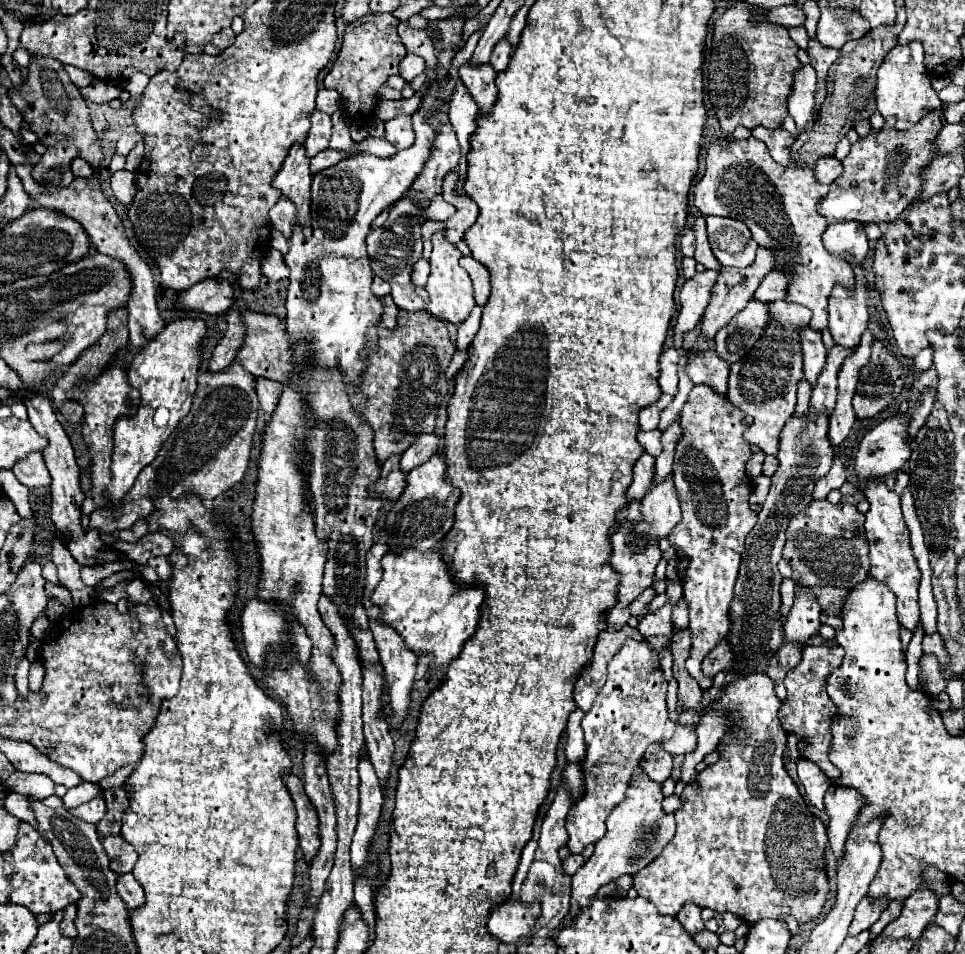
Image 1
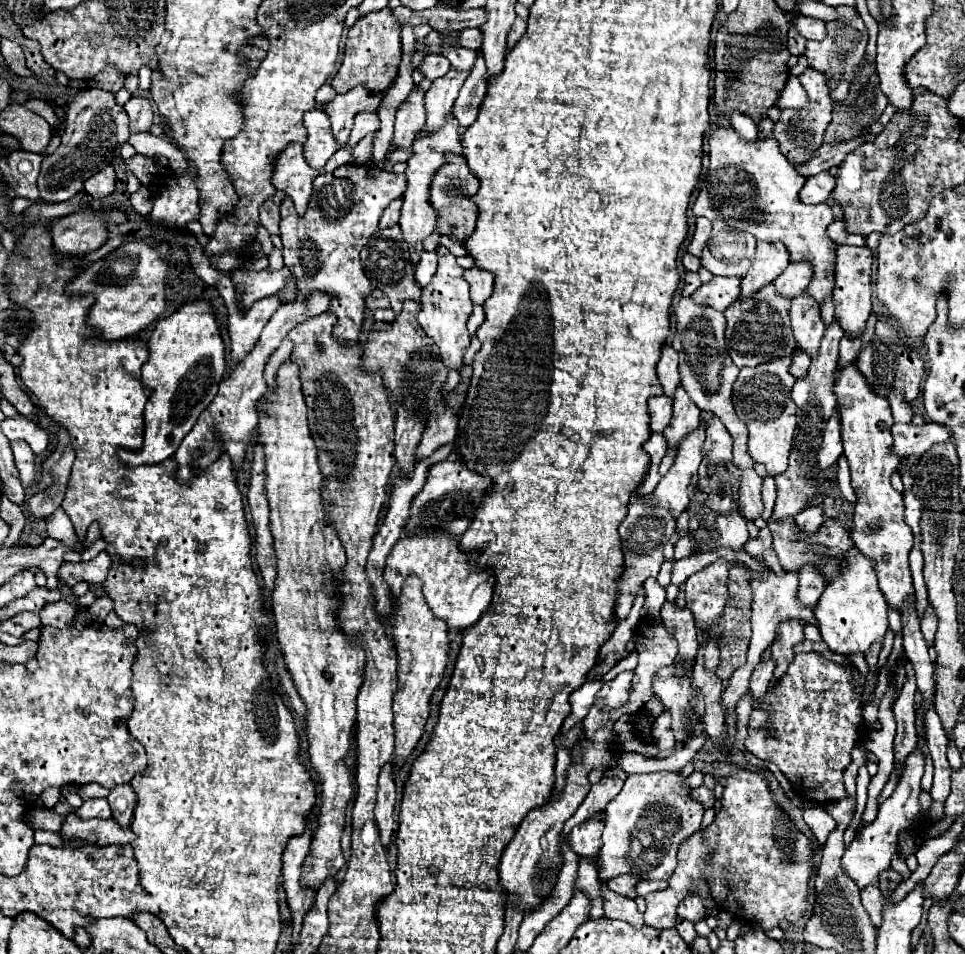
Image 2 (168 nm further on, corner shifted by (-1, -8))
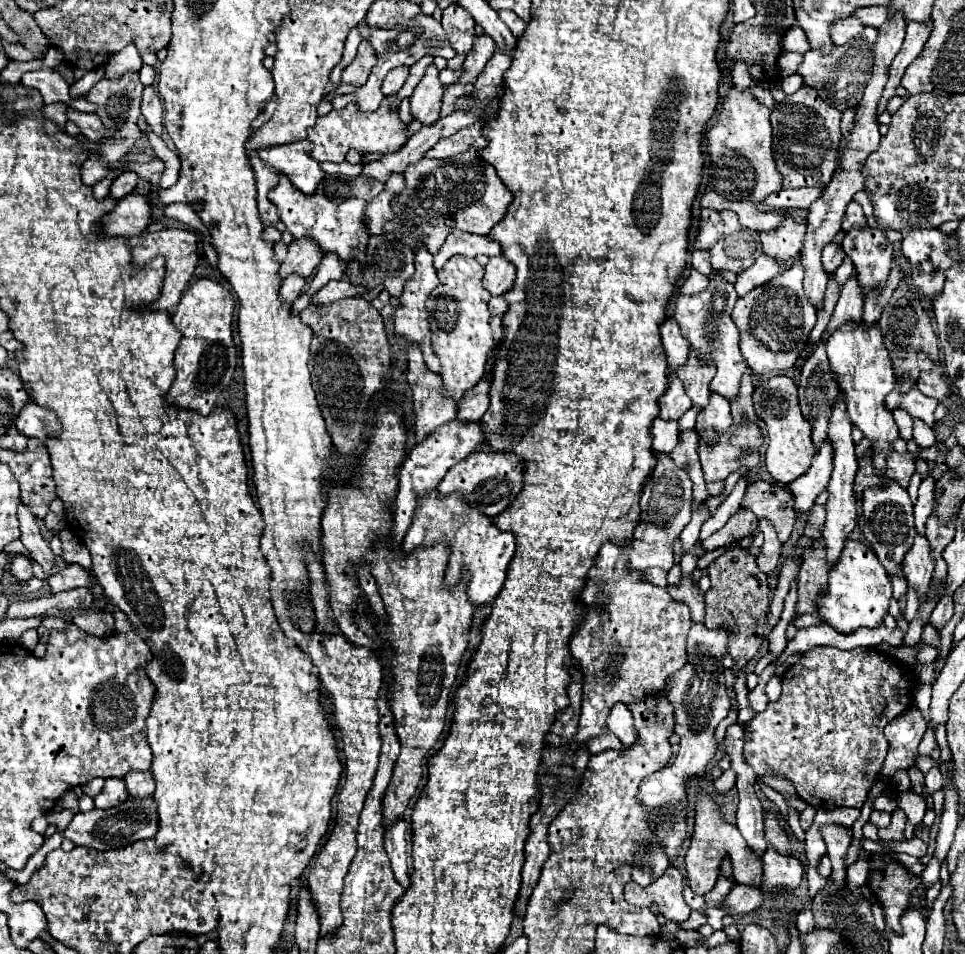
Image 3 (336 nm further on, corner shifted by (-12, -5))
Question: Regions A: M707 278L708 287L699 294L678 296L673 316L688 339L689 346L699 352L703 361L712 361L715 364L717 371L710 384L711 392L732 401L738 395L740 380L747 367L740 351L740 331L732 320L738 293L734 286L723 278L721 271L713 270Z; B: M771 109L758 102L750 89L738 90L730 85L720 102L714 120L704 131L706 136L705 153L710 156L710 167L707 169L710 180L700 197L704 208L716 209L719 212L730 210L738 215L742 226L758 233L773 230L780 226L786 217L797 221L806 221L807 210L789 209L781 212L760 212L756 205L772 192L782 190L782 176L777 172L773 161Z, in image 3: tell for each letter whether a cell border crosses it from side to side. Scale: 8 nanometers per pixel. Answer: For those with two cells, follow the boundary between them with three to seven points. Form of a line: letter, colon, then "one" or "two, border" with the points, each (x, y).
A: one
B: one

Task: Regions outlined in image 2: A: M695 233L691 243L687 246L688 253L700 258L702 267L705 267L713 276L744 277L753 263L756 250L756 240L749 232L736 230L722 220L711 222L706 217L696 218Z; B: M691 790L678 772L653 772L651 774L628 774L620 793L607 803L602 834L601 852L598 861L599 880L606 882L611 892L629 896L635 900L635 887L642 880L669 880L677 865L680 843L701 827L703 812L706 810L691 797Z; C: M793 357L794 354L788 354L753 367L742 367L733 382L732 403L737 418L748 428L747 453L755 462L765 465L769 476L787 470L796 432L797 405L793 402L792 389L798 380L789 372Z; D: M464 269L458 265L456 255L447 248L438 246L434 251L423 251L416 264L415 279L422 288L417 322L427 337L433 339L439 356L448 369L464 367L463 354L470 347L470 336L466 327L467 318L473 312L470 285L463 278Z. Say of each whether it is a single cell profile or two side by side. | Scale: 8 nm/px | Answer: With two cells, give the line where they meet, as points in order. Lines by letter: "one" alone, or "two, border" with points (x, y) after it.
A: two, border (712, 222), (709, 236), (701, 251), (701, 257)
B: two, border (641, 880), (632, 874), (624, 873), (606, 882)
C: one
D: two, border (435, 248), (437, 266), (429, 282), (422, 288)

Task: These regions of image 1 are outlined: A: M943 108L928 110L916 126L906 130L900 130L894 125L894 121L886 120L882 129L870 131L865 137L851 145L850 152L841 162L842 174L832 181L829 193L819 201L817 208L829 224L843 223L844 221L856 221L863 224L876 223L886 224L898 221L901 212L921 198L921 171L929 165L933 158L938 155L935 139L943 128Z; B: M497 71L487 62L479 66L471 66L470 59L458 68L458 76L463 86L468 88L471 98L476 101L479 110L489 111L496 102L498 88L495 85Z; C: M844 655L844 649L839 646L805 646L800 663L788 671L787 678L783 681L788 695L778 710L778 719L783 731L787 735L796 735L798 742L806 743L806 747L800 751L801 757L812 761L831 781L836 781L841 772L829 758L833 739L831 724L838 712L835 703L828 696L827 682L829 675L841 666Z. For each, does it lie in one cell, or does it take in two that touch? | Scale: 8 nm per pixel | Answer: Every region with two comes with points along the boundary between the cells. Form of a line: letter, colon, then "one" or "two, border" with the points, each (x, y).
A: one
B: one
C: one

